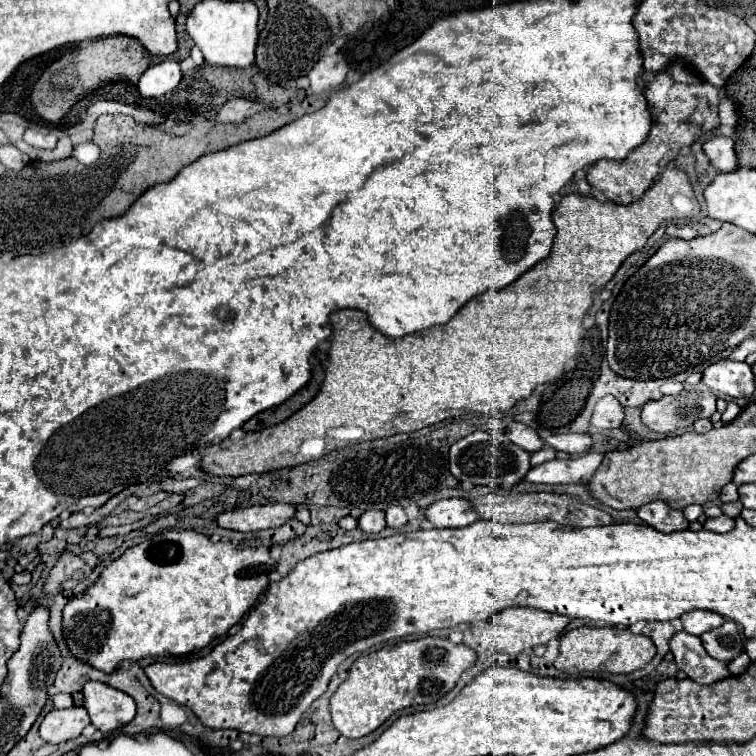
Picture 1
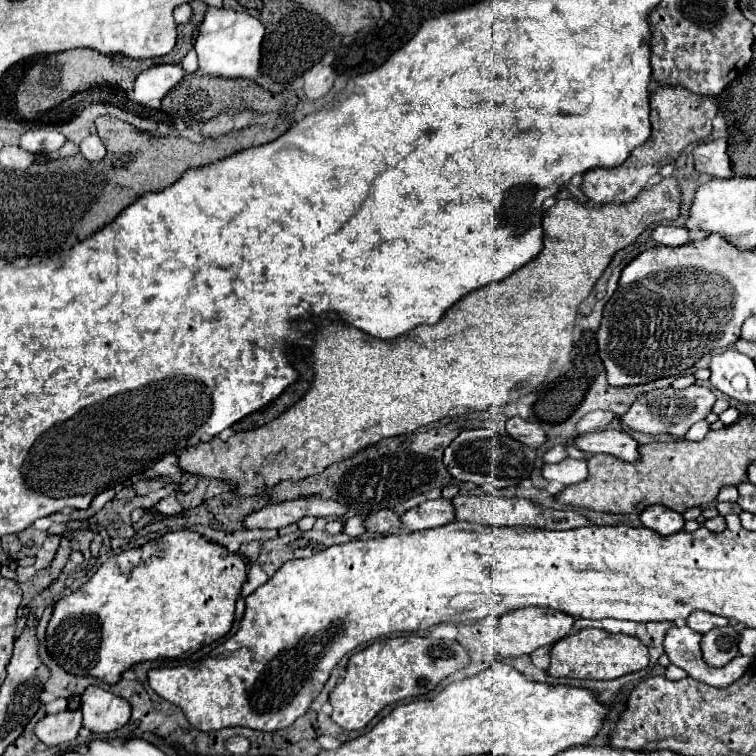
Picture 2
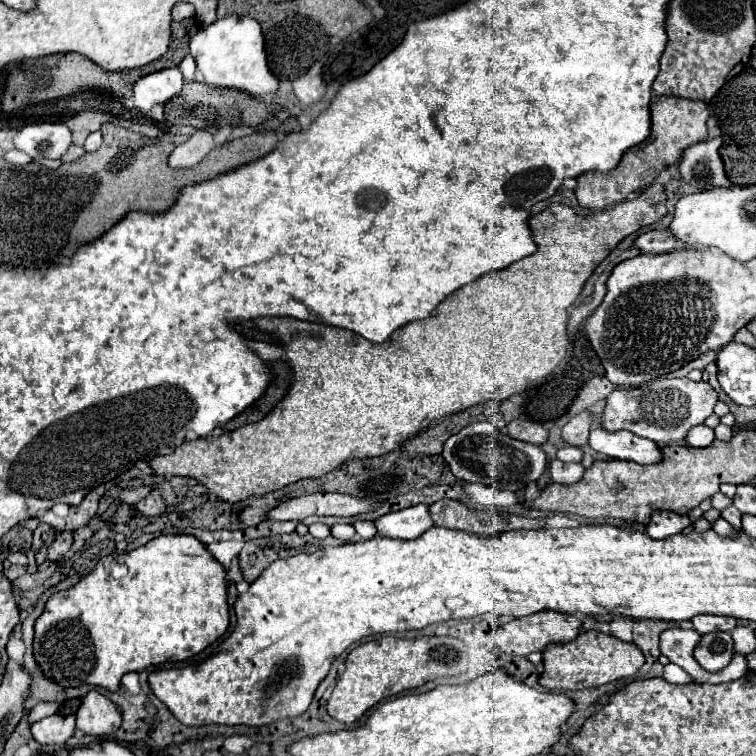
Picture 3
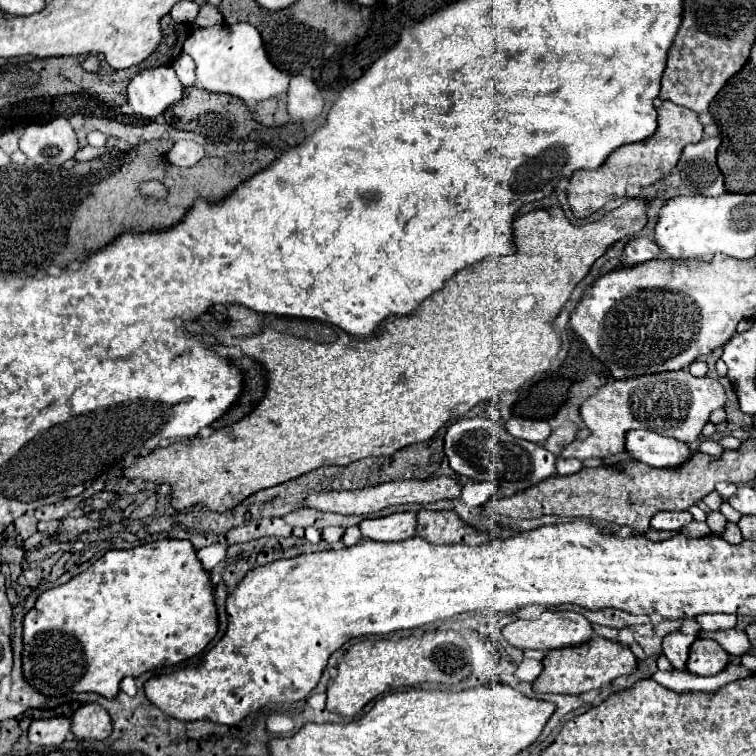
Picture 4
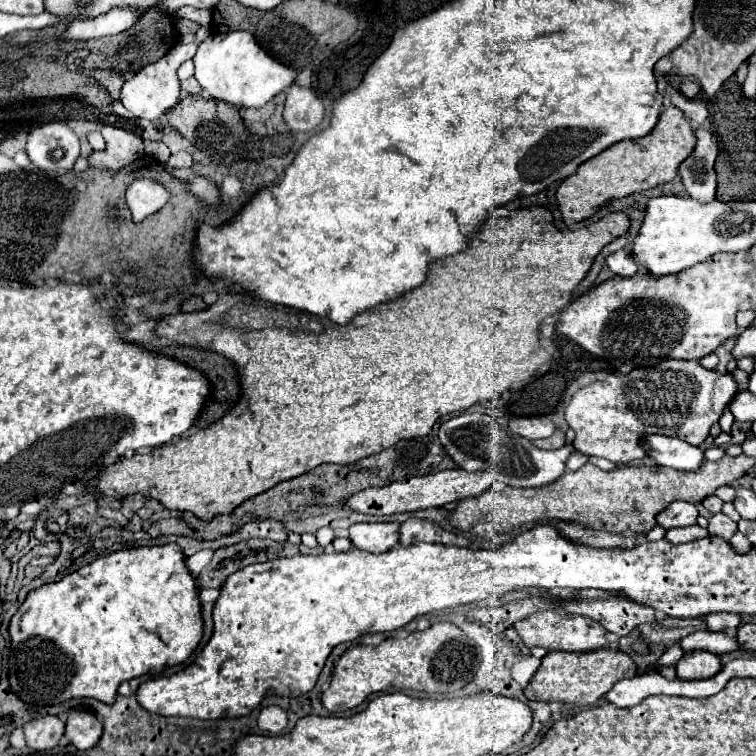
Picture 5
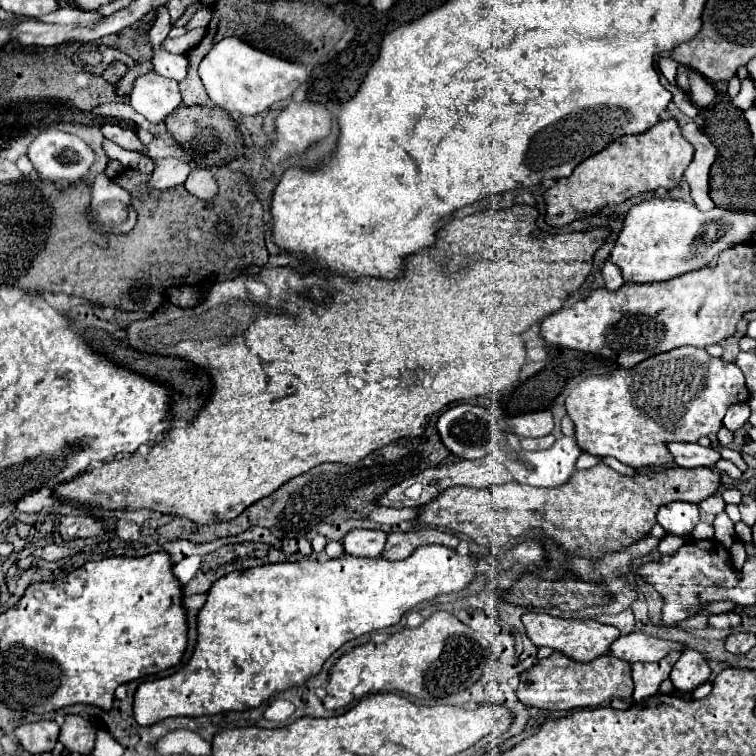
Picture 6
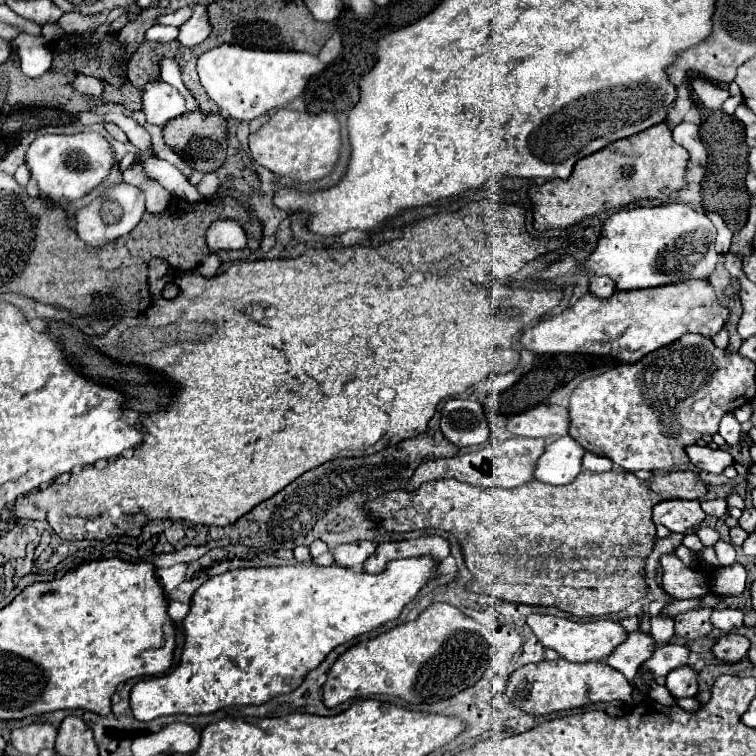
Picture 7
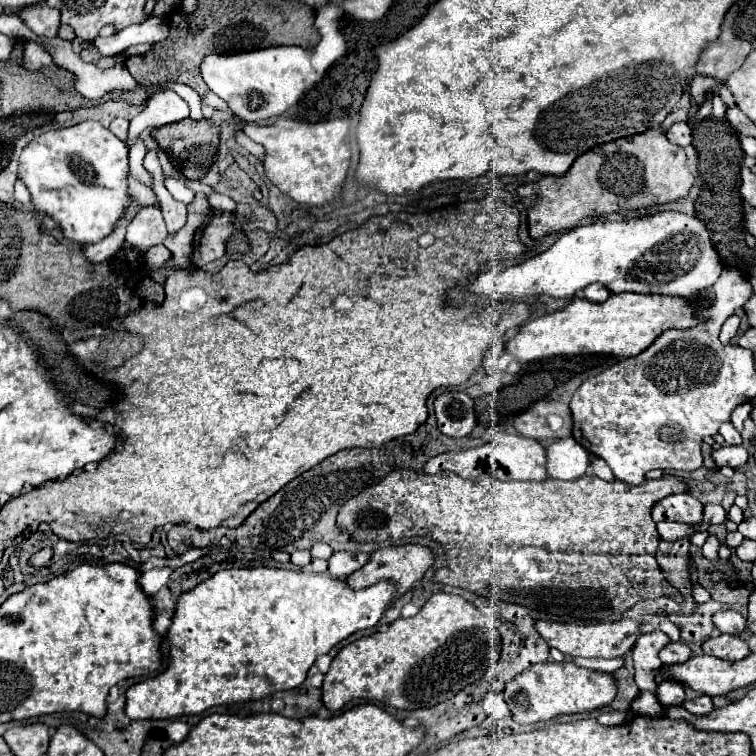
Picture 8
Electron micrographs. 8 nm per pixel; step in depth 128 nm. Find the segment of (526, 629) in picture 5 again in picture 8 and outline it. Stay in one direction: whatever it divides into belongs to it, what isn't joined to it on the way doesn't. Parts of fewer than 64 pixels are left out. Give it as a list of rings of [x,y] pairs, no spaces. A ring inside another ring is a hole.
[[[624,618],[618,622],[604,622],[604,624],[560,624],[560,622],[552,622],[552,620],[536,620],[536,630],[540,632],[540,636],[546,640],[546,644],[550,648],[558,648],[562,654],[572,656],[572,658],[616,658],[616,656],[624,656],[636,642],[636,634],[638,634],[638,622],[634,622],[632,618]]]

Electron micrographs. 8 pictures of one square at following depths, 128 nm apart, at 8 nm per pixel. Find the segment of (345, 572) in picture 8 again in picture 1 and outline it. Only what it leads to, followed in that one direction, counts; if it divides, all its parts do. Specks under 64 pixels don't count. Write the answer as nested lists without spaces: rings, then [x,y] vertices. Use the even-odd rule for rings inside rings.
[[[446,498],[434,502],[426,510],[428,526],[434,528],[462,528],[478,522],[482,516],[476,516],[476,510],[472,508],[472,502],[466,498]]]

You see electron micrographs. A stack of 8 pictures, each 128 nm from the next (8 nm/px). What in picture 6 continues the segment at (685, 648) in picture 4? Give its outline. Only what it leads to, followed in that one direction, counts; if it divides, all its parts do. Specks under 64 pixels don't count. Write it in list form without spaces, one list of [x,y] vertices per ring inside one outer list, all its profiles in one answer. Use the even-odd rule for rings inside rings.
[[[670,652],[666,658],[658,662],[636,662],[632,664],[632,678],[634,678],[634,698],[644,700],[658,692],[662,680],[666,680],[676,664],[680,652]]]

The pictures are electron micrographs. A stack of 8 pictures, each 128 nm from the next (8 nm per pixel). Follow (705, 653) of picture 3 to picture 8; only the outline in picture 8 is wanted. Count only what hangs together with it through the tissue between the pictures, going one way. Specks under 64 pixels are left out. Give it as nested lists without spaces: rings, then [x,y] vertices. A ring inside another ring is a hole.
[[[662,680],[658,684],[658,700],[664,706],[680,706],[684,702],[686,694],[680,684],[672,684],[672,680]]]

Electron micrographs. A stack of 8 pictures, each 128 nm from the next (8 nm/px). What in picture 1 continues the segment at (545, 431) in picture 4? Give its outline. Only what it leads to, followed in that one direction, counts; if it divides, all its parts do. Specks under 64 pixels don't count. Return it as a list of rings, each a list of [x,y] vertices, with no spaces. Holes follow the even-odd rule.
[[[512,422],[508,426],[508,438],[510,438],[510,442],[518,444],[520,448],[524,448],[530,454],[532,452],[538,452],[544,446],[544,442],[540,440],[540,436],[536,434],[534,428],[524,426],[524,424],[518,424],[518,422]]]

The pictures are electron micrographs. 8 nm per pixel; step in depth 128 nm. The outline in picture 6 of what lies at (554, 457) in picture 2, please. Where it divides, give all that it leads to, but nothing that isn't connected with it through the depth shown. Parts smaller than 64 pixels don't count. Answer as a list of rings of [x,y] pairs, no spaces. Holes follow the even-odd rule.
[[[684,346],[658,356],[652,356],[632,370],[616,370],[614,374],[584,378],[566,398],[566,412],[576,428],[576,442],[582,452],[592,456],[612,456],[632,468],[662,466],[672,462],[664,442],[698,442],[702,436],[718,432],[722,418],[732,404],[746,402],[750,392],[744,382],[744,374],[736,364],[712,358],[706,350]]]

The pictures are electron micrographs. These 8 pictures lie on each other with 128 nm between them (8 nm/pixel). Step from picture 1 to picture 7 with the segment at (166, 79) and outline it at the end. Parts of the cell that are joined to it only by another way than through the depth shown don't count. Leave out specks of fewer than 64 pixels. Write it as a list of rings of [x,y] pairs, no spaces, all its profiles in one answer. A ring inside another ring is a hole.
[[[152,80],[142,90],[142,112],[148,124],[166,124],[186,112],[184,96],[162,80]]]

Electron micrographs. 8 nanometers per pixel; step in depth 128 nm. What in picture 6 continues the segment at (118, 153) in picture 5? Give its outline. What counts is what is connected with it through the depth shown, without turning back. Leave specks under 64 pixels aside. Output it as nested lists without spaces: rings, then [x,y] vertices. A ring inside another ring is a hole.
[[[104,124],[102,134],[108,140],[116,142],[118,146],[122,146],[124,150],[132,150],[132,152],[142,152],[144,150],[144,144],[138,140],[136,132],[128,130],[128,128],[122,128],[122,126],[116,126],[116,124]]]

